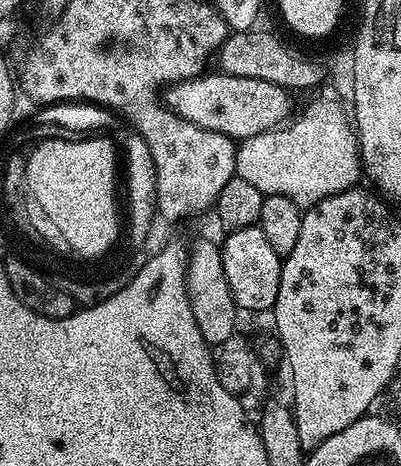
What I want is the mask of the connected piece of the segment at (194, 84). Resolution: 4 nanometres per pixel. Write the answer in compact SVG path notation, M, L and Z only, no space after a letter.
M208 71L188 81L175 82L166 89L166 104L177 115L237 142L279 129L293 116L292 97L293 94L278 83L266 83L266 79L246 79L219 71Z

